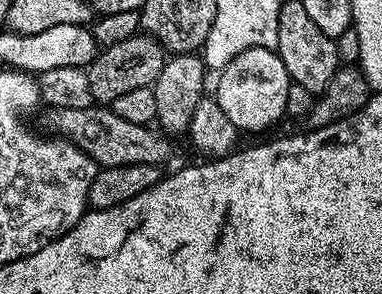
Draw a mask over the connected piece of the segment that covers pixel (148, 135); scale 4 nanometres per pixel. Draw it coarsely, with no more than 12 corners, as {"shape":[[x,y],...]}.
{"shape":[[110,107],[43,121],[96,166],[166,166],[172,138]]}

